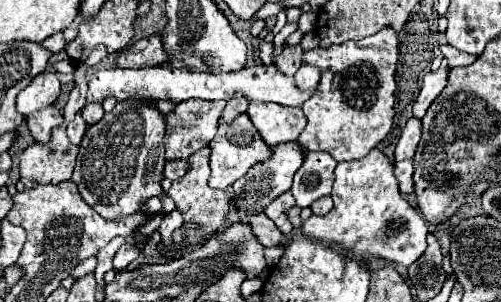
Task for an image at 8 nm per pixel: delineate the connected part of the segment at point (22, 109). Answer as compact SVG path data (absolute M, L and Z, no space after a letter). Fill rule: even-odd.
M42 72L42 76L38 76L32 84L28 84L18 94L16 108L20 114L28 116L36 110L42 110L42 108L54 104L58 94L60 94L60 80L56 78L56 74L54 72Z

